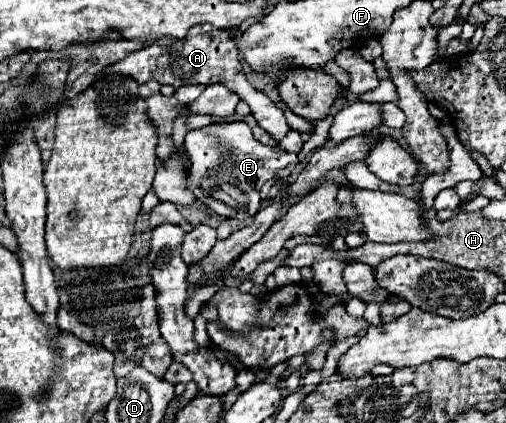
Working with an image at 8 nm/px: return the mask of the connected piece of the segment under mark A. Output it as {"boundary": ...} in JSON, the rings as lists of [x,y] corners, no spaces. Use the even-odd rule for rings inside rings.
{"boundary":[[[197,24],[195,28],[187,32],[183,40],[173,40],[173,38],[155,40],[153,44],[145,46],[143,50],[133,52],[125,56],[123,60],[111,64],[109,72],[131,76],[133,80],[137,80],[137,84],[143,84],[153,78],[159,84],[171,84],[173,88],[179,88],[185,84],[205,84],[207,86],[215,82],[223,82],[227,88],[231,88],[231,92],[235,92],[241,100],[245,100],[251,106],[251,114],[255,116],[257,124],[263,130],[267,130],[277,142],[283,140],[285,134],[289,132],[289,126],[285,122],[281,108],[247,82],[241,60],[239,60],[239,50],[235,42],[231,40],[231,32],[219,30],[213,24]]]}

